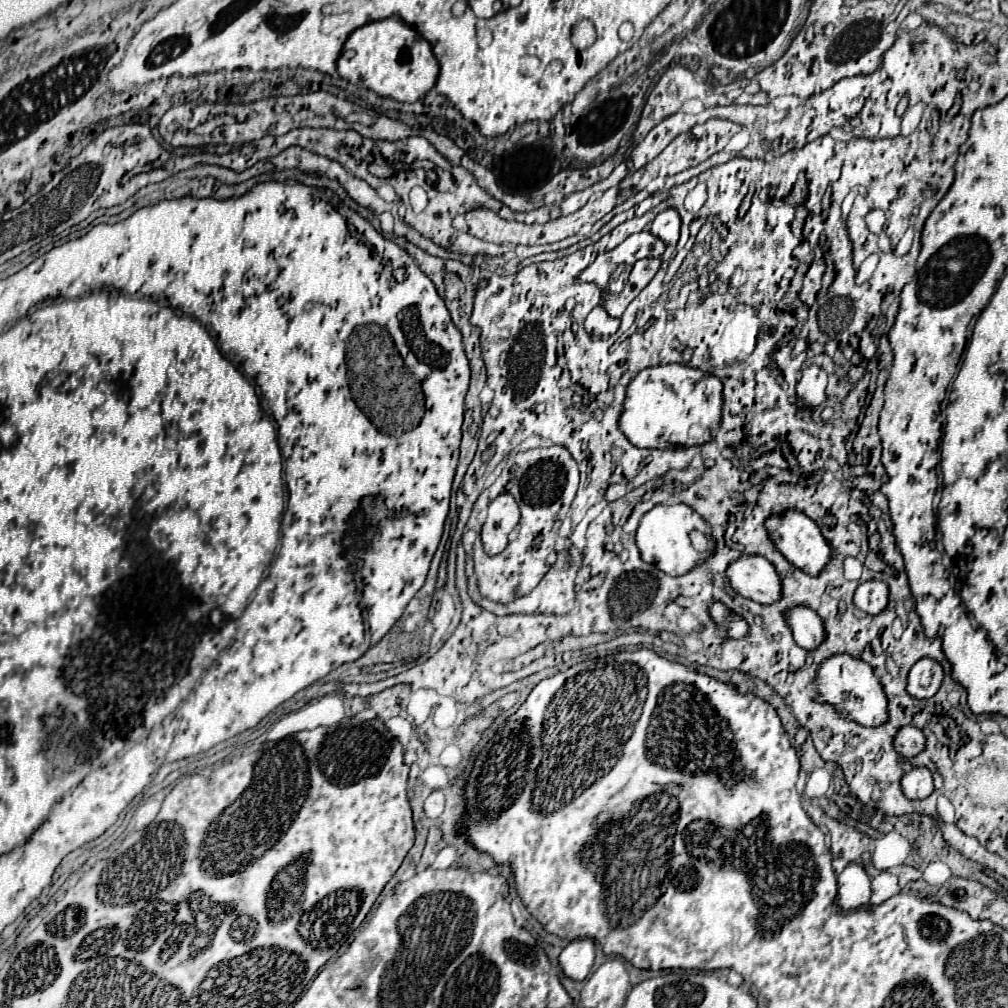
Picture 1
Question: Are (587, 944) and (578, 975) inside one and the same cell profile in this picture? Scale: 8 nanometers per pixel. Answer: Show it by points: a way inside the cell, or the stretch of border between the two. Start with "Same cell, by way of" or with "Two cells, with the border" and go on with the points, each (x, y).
Same cell, by way of (582, 960)

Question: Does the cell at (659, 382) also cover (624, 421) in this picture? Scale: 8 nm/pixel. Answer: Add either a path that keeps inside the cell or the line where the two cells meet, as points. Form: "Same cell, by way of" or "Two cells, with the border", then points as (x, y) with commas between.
Same cell, by way of (643, 403)

